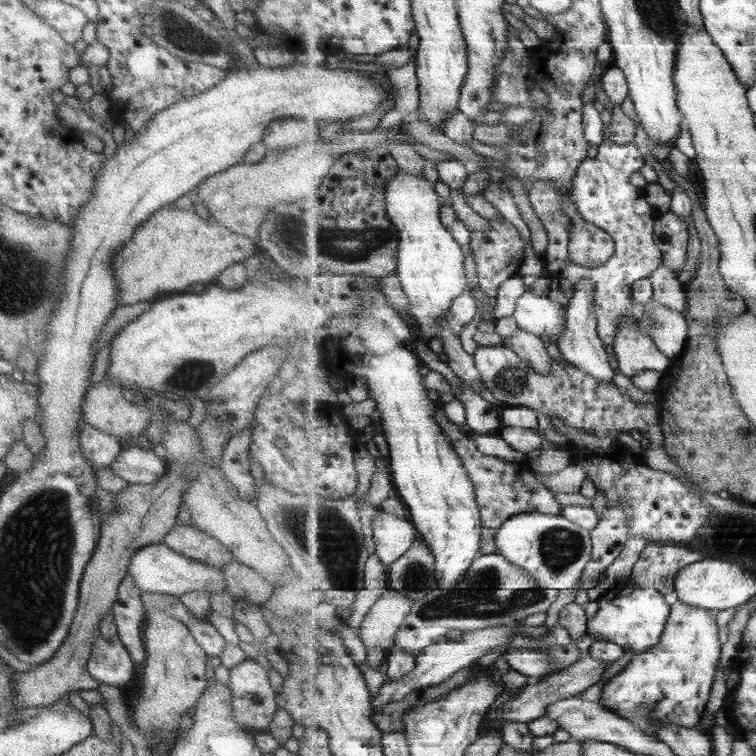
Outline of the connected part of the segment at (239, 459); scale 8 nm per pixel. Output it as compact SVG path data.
M253 423L230 437L222 451L220 467L226 478L232 482L240 497L253 501L255 496L254 476L250 473L249 448L252 442Z

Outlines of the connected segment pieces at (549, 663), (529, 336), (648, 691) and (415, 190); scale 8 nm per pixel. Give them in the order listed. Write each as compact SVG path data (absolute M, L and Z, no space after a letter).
M512 648L506 650L502 655L513 670L516 670L531 680L541 680L546 676L552 666L554 666L554 657L550 657L546 651L522 648Z
M519 329L515 335L505 339L505 345L514 349L540 373L552 371L554 359L550 356L546 342L540 338L540 335Z
M678 599L673 600L671 620L665 630L663 641L653 646L648 652L636 654L620 674L610 678L602 688L601 702L612 711L625 716L625 719L638 726L642 732L652 738L659 738L659 726L686 726L699 728L708 710L708 702L712 696L720 660L722 660L722 640L720 640L720 626L716 621L716 613L710 609L688 605Z
M400 170L388 185L388 212L392 222L402 232L399 251L399 275L405 292L412 300L411 315L429 338L438 335L440 316L447 316L456 298L468 293L468 270L464 250L444 225L443 199L434 183L425 175L413 175Z

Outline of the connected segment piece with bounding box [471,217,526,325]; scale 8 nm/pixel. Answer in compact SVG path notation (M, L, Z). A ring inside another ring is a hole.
M504 217L489 219L489 222L490 229L486 229L486 231L475 231L473 233L471 247L477 264L479 286L488 296L488 304L485 304L483 319L486 322L496 325L499 319L494 316L494 308L498 304L500 288L502 288L502 284L508 278L513 278L515 275L520 274L526 259L526 238L520 234L510 220Z

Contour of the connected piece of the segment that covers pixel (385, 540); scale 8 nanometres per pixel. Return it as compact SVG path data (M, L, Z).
M380 510L373 523L377 554L387 566L399 561L421 536L411 518Z

